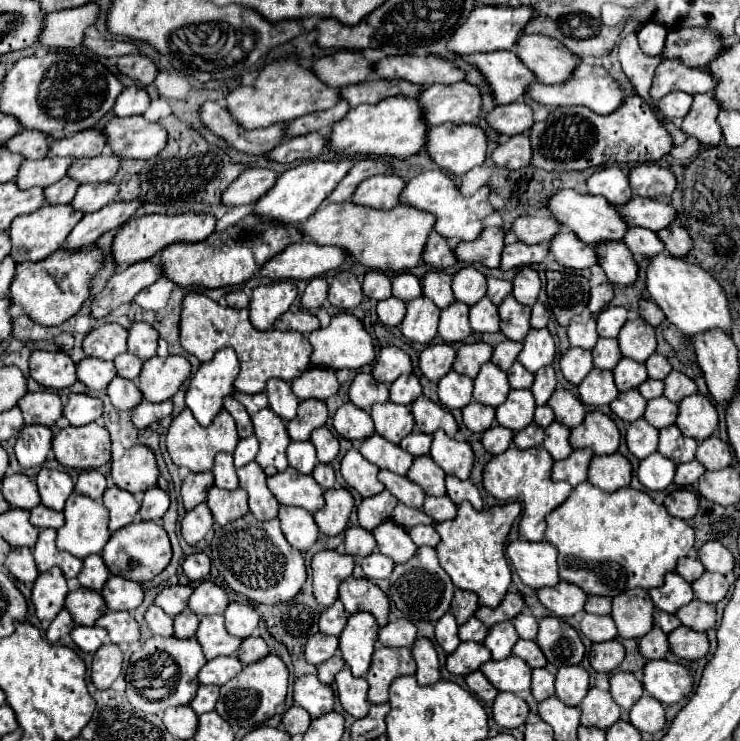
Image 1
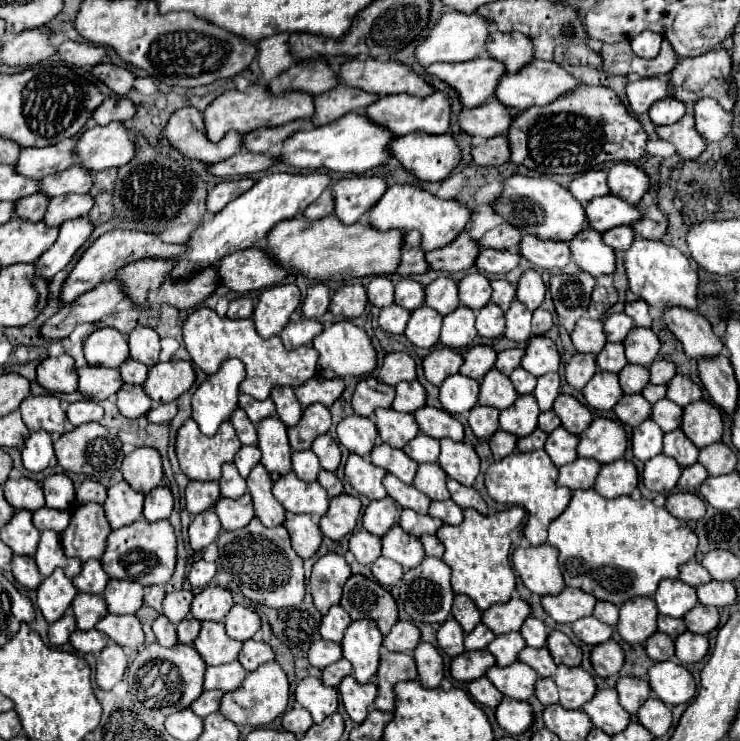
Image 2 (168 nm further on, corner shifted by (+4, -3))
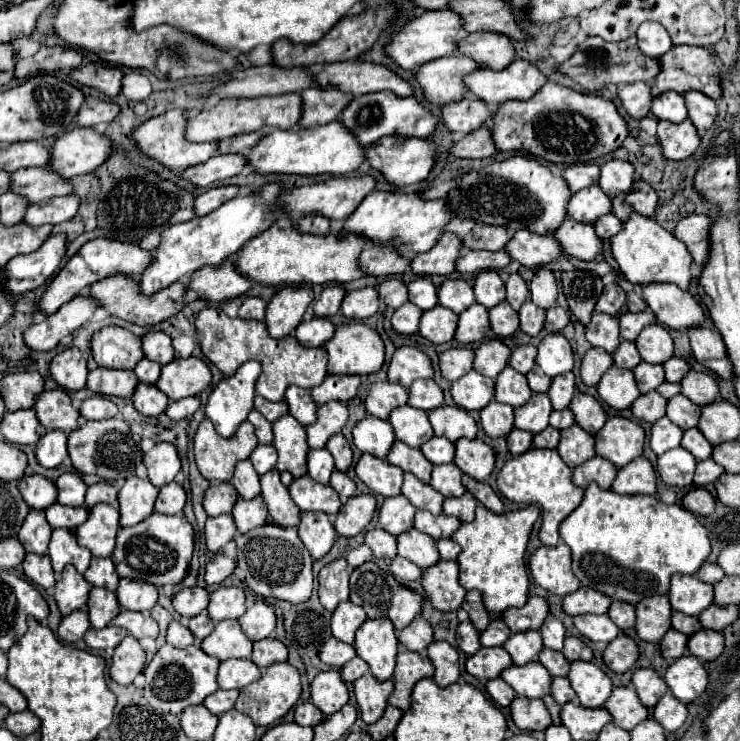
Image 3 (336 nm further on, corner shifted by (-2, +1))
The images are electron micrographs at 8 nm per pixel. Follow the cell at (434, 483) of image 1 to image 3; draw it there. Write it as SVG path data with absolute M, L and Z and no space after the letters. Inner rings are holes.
M453 462L441 464L441 466L433 466L429 484L443 496L463 496L465 488L461 484L461 476L463 476L463 472Z

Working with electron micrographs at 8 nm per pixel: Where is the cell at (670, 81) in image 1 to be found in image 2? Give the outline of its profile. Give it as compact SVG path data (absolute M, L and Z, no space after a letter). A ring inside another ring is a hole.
M641 78L637 82L627 82L627 102L633 114L645 114L649 106L657 100L671 96L671 86L667 78Z

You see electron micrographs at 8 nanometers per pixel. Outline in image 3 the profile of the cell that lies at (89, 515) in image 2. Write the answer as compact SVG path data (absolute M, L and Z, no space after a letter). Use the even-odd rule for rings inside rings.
M97 504L87 512L87 520L75 530L77 542L89 548L93 556L111 556L119 530L119 510L111 504Z

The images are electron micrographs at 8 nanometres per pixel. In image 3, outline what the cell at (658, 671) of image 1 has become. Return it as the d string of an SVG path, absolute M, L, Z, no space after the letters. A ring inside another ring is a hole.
M681 656L673 664L669 664L665 672L667 688L675 698L689 704L699 698L707 688L707 670L695 656Z

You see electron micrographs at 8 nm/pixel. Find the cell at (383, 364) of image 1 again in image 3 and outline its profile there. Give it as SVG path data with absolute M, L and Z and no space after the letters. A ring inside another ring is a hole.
M403 346L395 350L387 374L389 374L389 382L407 388L417 378L433 378L433 366L425 352L411 346Z

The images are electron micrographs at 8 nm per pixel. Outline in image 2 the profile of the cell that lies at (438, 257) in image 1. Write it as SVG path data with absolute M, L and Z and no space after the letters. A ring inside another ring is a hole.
M411 230L405 234L403 246L401 246L401 260L395 272L399 276L429 272L429 266L425 264L425 252L419 248L419 232Z

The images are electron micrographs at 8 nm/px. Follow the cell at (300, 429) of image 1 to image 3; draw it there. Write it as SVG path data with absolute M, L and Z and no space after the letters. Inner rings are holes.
M329 402L319 406L317 422L305 426L309 448L323 448L333 434L341 432L345 422L347 422L347 406L343 406L341 402Z

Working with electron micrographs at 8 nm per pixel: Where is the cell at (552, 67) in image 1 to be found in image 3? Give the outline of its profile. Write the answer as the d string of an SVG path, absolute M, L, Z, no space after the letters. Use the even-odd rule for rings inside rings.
M473 32L459 42L459 54L465 54L477 64L495 70L507 68L515 60L515 48L509 38L495 32Z

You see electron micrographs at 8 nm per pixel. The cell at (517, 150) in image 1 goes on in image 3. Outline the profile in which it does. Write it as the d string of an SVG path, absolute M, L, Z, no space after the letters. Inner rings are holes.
M485 126L485 128L479 128L477 132L471 132L469 136L461 138L453 146L451 154L457 158L477 158L477 160L495 156L497 148L495 148L495 142L491 136L491 128Z

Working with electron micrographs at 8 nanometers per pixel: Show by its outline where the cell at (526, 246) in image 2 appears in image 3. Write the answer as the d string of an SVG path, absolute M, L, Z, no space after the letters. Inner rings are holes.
M517 230L505 250L513 260L521 262L527 268L537 268L555 262L563 252L561 244L553 234L537 236L529 230Z

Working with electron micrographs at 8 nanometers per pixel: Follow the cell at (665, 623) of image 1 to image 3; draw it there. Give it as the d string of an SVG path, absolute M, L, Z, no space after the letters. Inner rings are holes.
M673 612L671 620L673 620L673 628L683 632L685 636L691 636L691 632L701 630L701 624L699 624L699 620L695 616L685 616L681 612Z

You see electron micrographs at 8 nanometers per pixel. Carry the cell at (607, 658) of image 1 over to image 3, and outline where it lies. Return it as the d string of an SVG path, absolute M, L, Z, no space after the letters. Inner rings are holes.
M621 634L621 636L617 636L617 640L611 640L609 646L605 648L603 662L609 670L623 674L629 668L633 668L633 664L637 662L637 656L639 656L637 644L629 636Z

